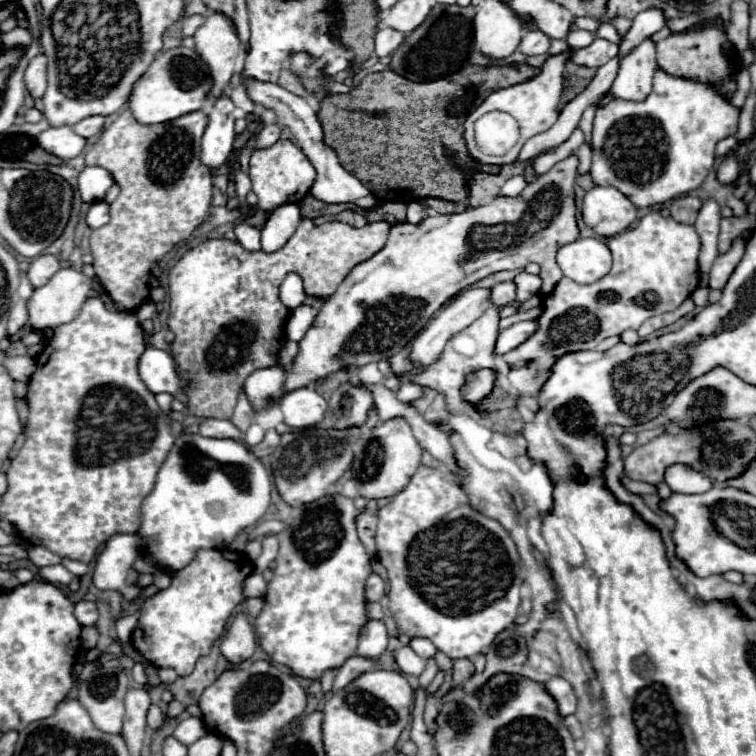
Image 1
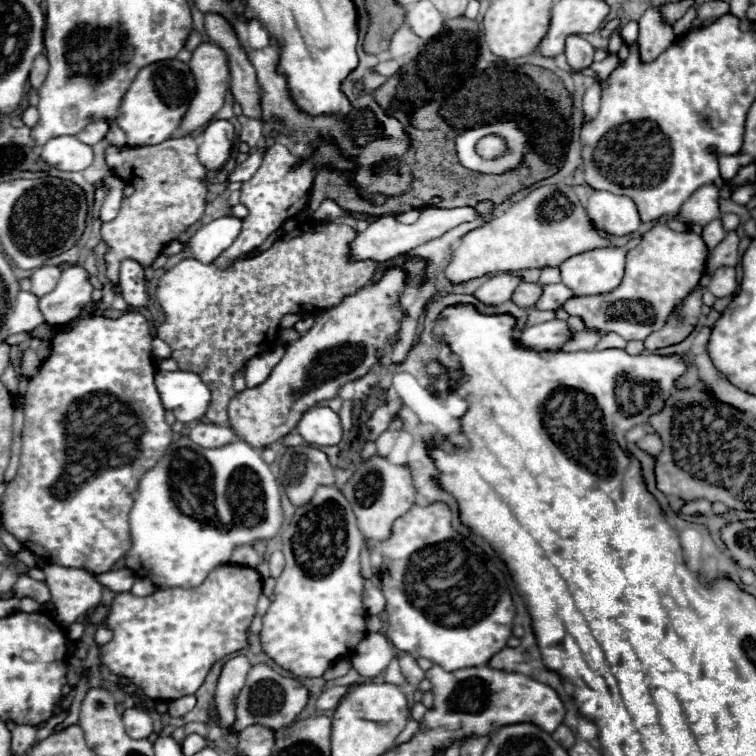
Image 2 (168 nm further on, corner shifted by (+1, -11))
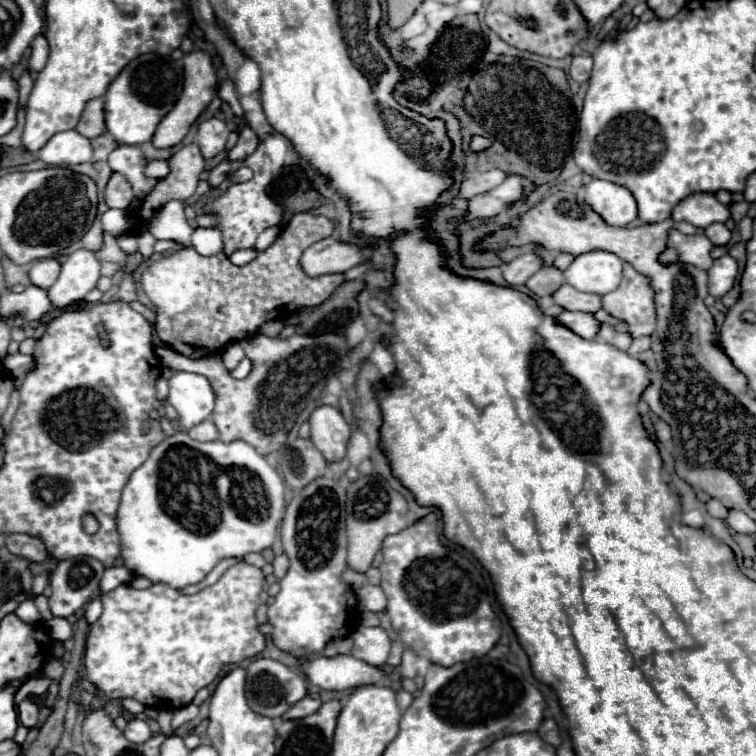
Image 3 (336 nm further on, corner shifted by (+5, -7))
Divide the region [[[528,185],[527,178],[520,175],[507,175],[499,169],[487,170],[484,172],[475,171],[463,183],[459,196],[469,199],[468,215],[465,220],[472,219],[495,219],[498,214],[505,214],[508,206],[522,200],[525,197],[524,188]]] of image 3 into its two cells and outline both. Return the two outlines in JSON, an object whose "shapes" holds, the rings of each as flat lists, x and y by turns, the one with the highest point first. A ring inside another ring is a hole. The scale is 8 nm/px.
{"shapes":[[[499,169,484,172,475,171,475,173,461,183,459,196,464,199,471,199,473,196,478,196,478,194,483,194,483,192,496,188,496,186,504,182,505,178,507,178,507,174]],[[507,175,504,182,496,188,469,199,467,207,469,213,465,220,495,219,498,214,505,214,508,206,525,197,526,185,528,181,525,176]]]}

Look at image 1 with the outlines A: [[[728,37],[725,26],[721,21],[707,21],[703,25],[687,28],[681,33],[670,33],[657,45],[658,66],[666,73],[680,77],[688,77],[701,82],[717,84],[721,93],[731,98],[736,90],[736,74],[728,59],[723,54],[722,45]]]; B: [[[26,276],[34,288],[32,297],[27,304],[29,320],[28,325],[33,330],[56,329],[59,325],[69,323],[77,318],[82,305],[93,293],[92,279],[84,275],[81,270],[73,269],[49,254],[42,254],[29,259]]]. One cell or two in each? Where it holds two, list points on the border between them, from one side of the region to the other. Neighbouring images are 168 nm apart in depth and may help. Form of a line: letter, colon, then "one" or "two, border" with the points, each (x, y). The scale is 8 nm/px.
A: one
B: two, border (63, 264), (46, 283), (34, 288)

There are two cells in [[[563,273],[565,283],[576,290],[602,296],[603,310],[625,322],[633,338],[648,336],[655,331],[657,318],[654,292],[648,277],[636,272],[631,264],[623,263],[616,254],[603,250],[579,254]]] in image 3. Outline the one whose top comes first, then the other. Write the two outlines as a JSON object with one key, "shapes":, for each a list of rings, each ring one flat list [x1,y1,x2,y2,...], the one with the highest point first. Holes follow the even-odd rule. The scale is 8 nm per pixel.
{"shapes":[[[603,250,579,254,563,270,565,283,580,292,605,296,620,285,623,277,623,260]],[[623,263,623,277,613,292,602,297,603,310,628,326,633,338,651,335,656,328,654,292,647,276]]]}

